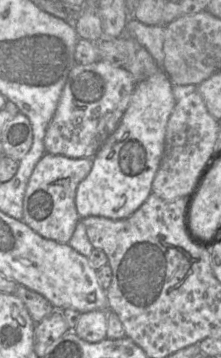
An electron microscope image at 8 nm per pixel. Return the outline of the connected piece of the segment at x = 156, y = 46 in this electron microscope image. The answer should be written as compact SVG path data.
M130 17L126 22L123 35L134 38L145 47L158 66L162 68L164 61L164 31L165 25L145 25L134 17Z

